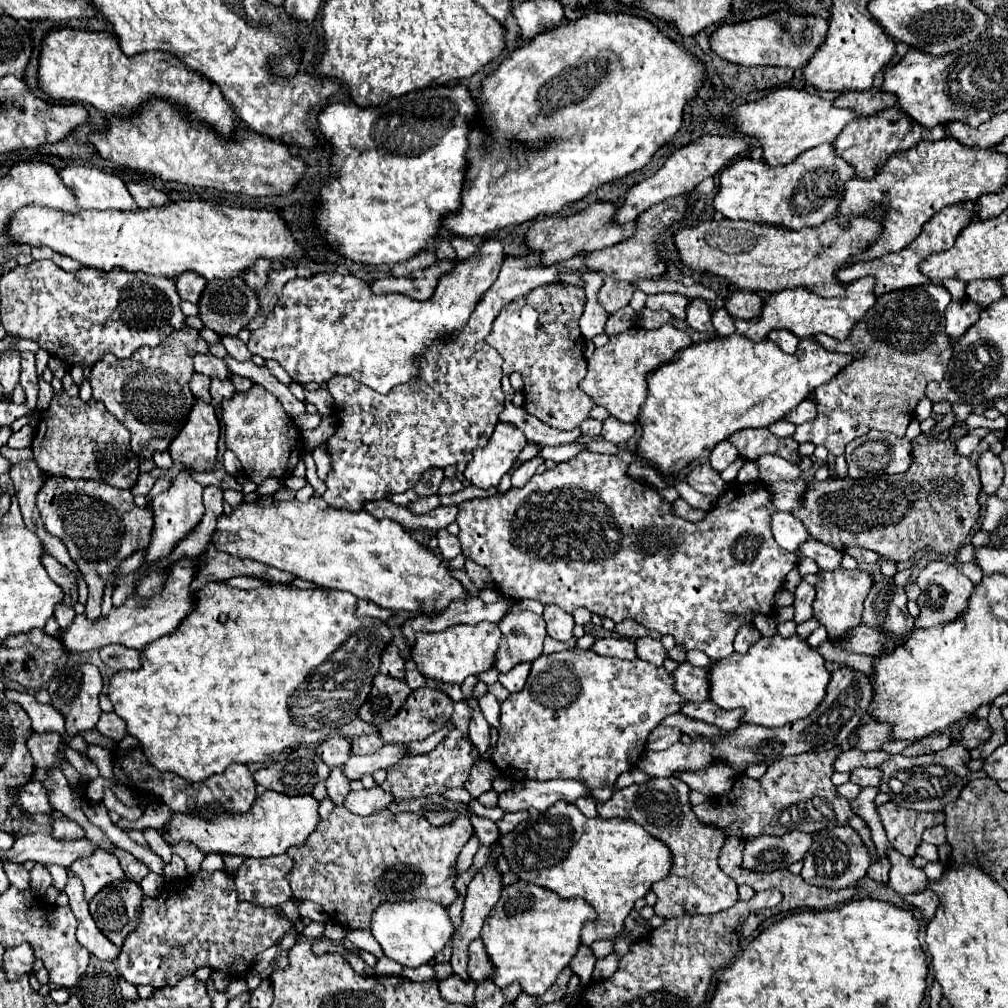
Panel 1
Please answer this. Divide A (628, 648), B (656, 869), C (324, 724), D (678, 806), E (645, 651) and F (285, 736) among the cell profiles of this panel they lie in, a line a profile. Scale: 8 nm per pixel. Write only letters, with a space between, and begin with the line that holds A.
A
B
C F
D
E

